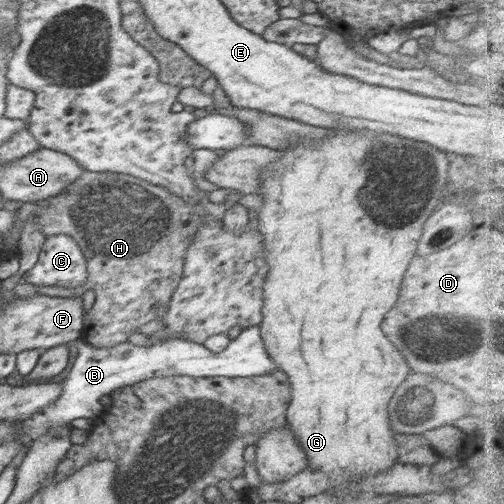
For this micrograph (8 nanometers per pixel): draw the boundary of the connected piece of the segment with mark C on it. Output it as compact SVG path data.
M67 234L41 238L40 253L34 267L23 274L22 281L36 286L80 286L88 280L85 253Z

